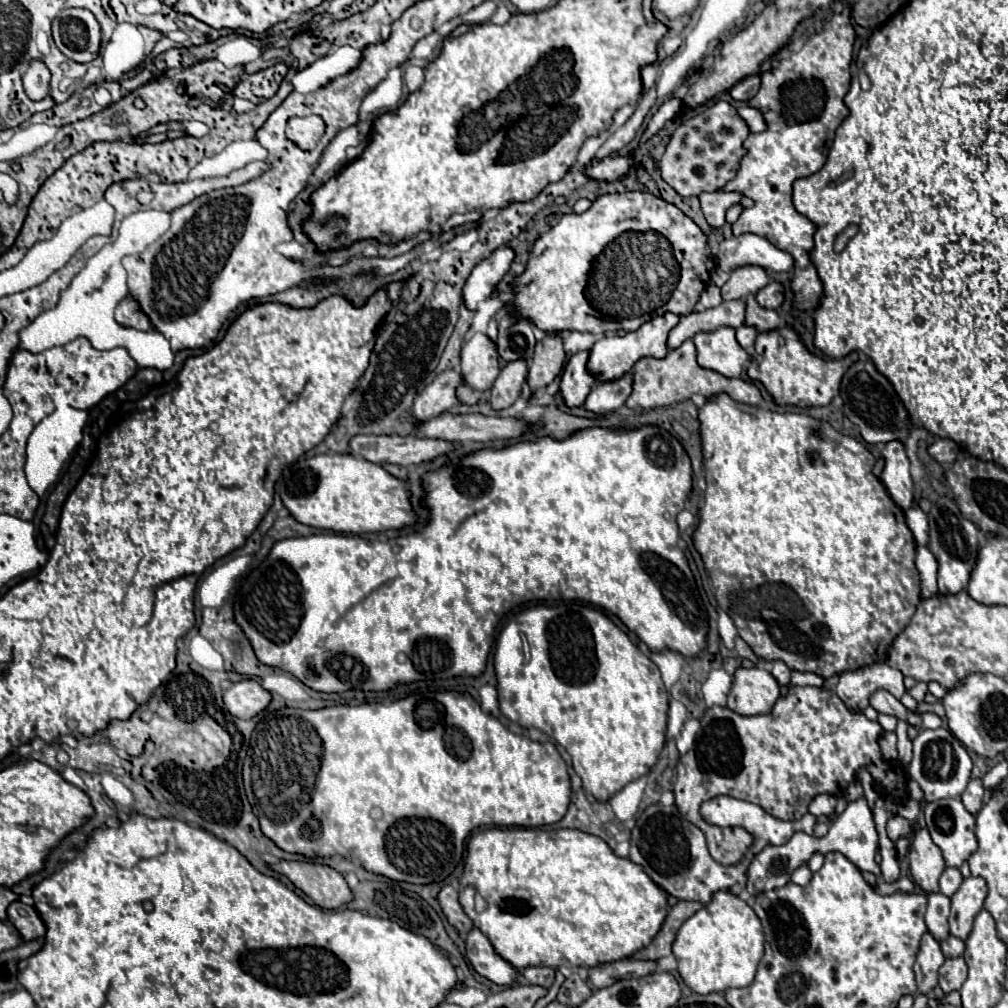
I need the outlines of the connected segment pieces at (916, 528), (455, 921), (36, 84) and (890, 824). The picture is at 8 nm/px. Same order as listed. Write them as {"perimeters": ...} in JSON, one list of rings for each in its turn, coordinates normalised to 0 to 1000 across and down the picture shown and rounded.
{"perimeters":[[[[904,503],[898,507],[900,521],[908,531],[910,541],[920,541],[922,537],[922,521],[920,521],[920,511],[912,503]]],[[[447,878],[439,880],[436,886],[436,898],[443,910],[443,914],[457,926],[463,928],[469,922],[469,914],[463,910],[463,906],[459,904],[457,896],[455,896],[455,884],[449,882]]],[[[35,59],[35,61],[31,61],[27,72],[23,74],[23,88],[29,98],[39,100],[39,98],[47,96],[49,80],[51,80],[51,72],[49,72],[47,64],[43,61]]],[[[886,809],[882,814],[880,814],[880,828],[884,834],[890,834],[892,830],[896,828],[902,828],[904,826],[904,816],[894,811],[894,809]]]]}

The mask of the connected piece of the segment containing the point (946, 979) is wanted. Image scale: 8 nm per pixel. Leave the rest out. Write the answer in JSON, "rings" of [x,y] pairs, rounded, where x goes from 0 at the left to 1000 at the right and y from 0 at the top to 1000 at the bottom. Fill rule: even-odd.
{"rings":[[[955,949],[949,951],[938,951],[938,955],[932,961],[932,979],[936,985],[943,985],[947,981],[953,981],[953,977],[959,971],[959,957]]]}

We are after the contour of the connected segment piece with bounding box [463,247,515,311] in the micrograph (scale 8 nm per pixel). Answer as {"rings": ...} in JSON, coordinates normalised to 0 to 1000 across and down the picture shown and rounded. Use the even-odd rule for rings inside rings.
{"rings":[[[495,245],[487,255],[479,257],[459,283],[459,301],[463,307],[471,309],[473,303],[487,295],[489,285],[497,279],[497,275],[505,269],[511,251],[505,245]]]}

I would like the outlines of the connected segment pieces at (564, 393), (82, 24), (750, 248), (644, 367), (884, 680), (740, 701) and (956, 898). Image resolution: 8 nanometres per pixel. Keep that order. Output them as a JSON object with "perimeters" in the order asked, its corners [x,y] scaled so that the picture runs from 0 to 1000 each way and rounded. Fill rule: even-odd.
{"perimeters":[[[[582,348],[570,350],[570,352],[566,352],[566,356],[563,358],[563,362],[559,366],[555,390],[559,394],[559,402],[561,404],[574,404],[574,402],[578,402],[582,390],[590,382],[590,374],[584,372],[582,366],[580,366],[582,354],[584,354]]],[[[64,9],[53,21],[53,41],[64,57],[88,63],[98,55],[100,27],[90,11]]],[[[747,231],[719,237],[709,251],[709,259],[719,271],[737,263],[753,263],[759,269],[783,269],[787,265],[787,255],[783,251]]],[[[680,338],[674,346],[668,346],[662,350],[662,354],[658,356],[648,356],[648,354],[640,354],[634,356],[628,362],[628,388],[624,392],[624,396],[620,398],[620,404],[624,406],[652,406],[652,404],[664,404],[668,400],[674,398],[682,398],[688,390],[693,390],[701,396],[713,392],[713,390],[721,390],[723,394],[727,394],[733,400],[739,402],[751,402],[755,398],[755,390],[753,386],[745,380],[745,378],[735,378],[735,376],[721,376],[715,370],[697,366],[691,362],[691,354],[689,354],[689,342],[688,338]]],[[[868,658],[854,662],[850,666],[836,668],[828,682],[830,691],[846,705],[858,705],[862,699],[862,691],[870,684],[884,686],[890,693],[898,688],[896,668],[882,662],[880,658]]],[[[753,662],[731,664],[727,684],[721,691],[721,701],[733,709],[759,709],[773,693],[769,672]]],[[[959,870],[949,886],[943,890],[943,908],[941,920],[943,928],[951,932],[959,932],[965,920],[967,908],[975,902],[975,894],[979,890],[979,876],[973,870]]]]}

